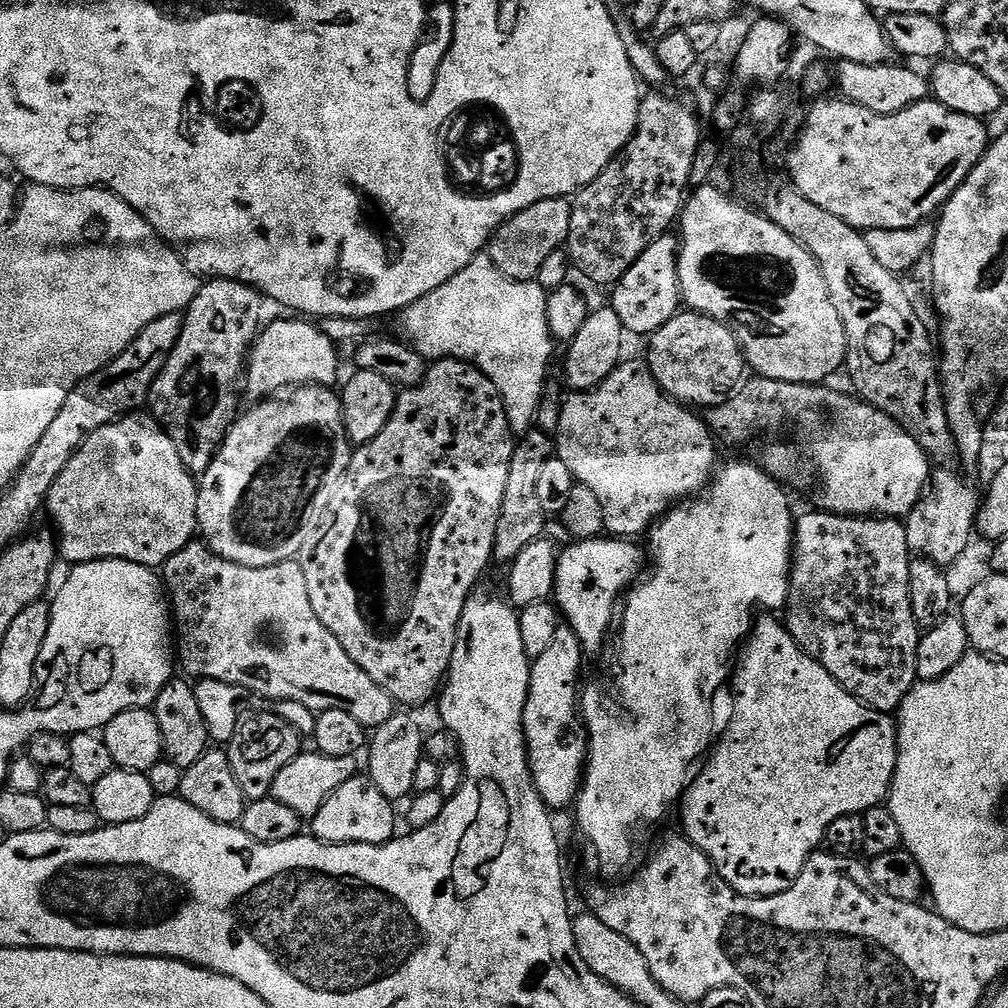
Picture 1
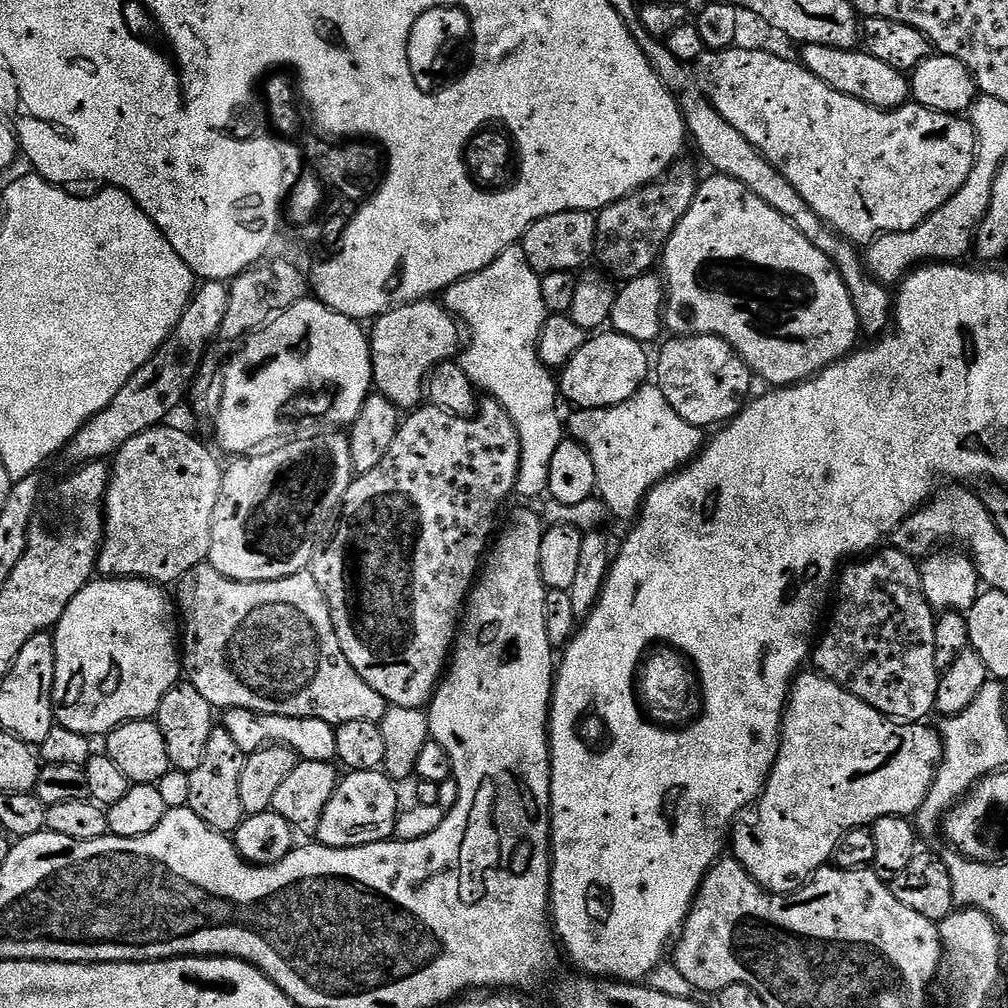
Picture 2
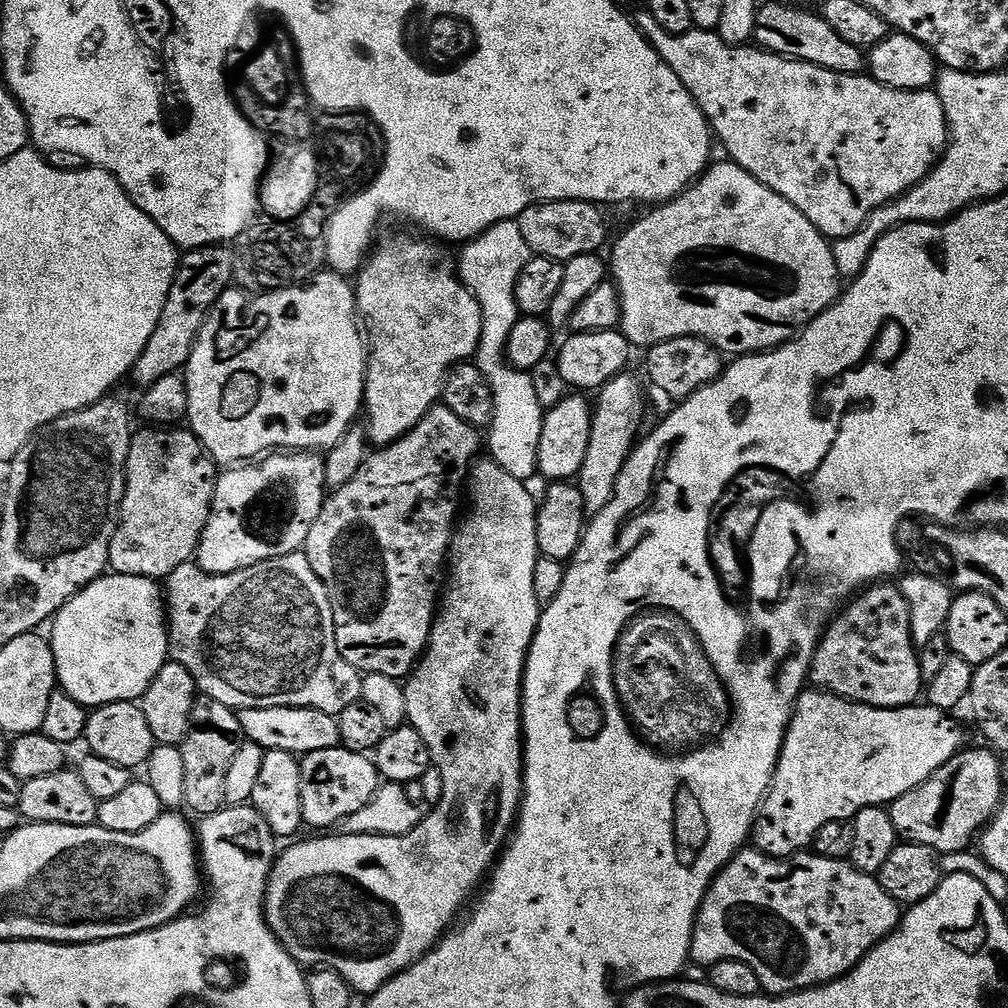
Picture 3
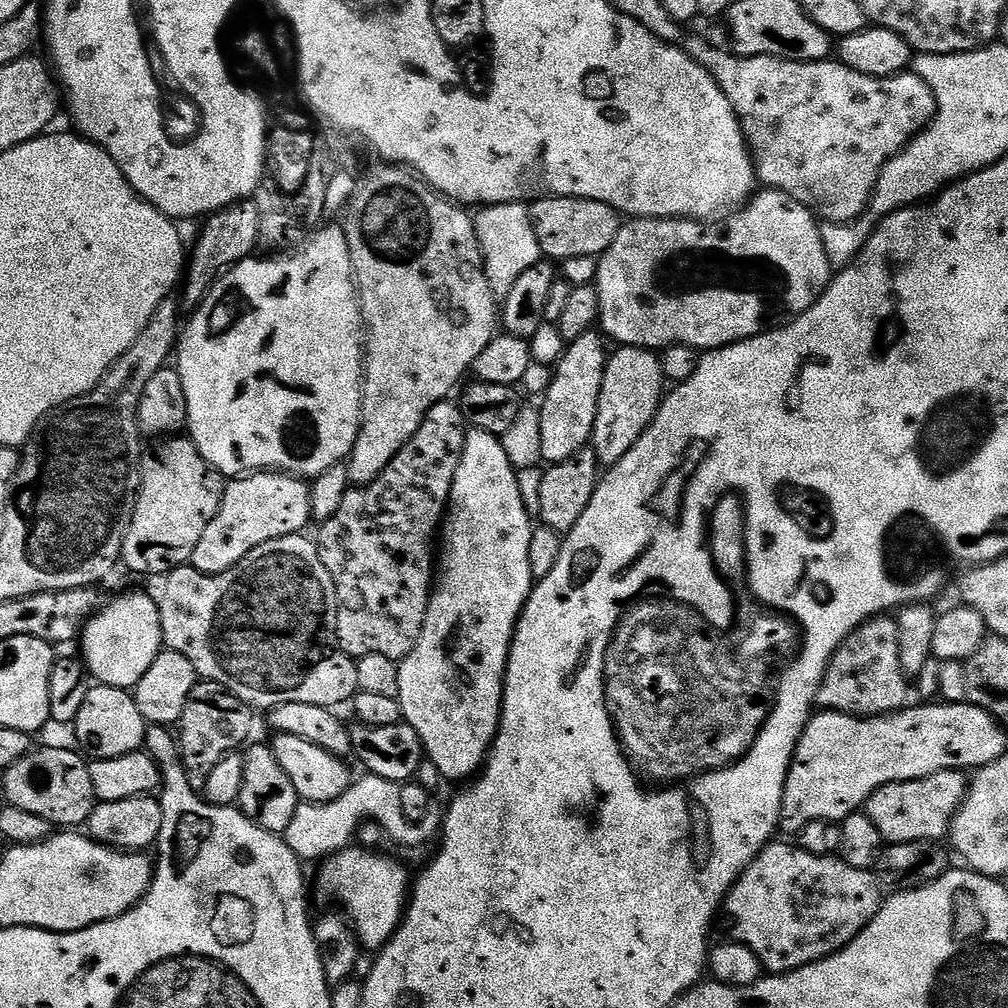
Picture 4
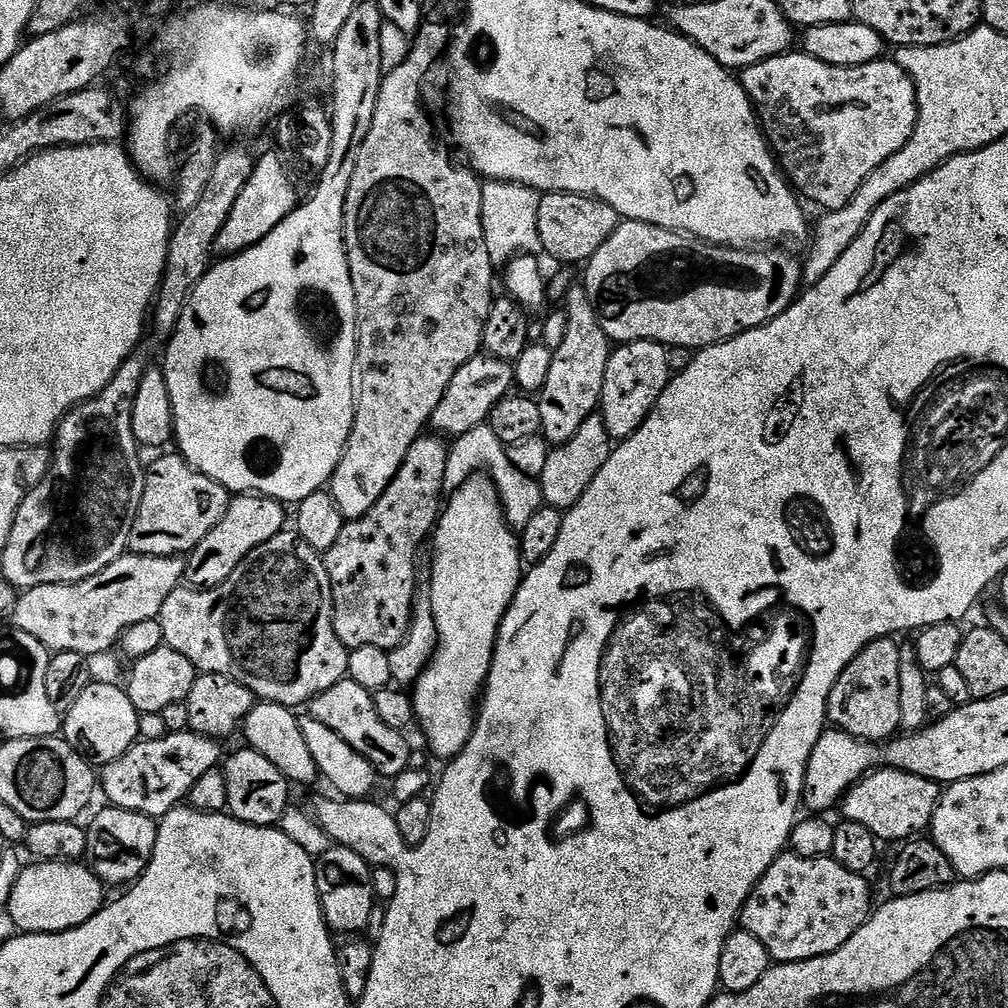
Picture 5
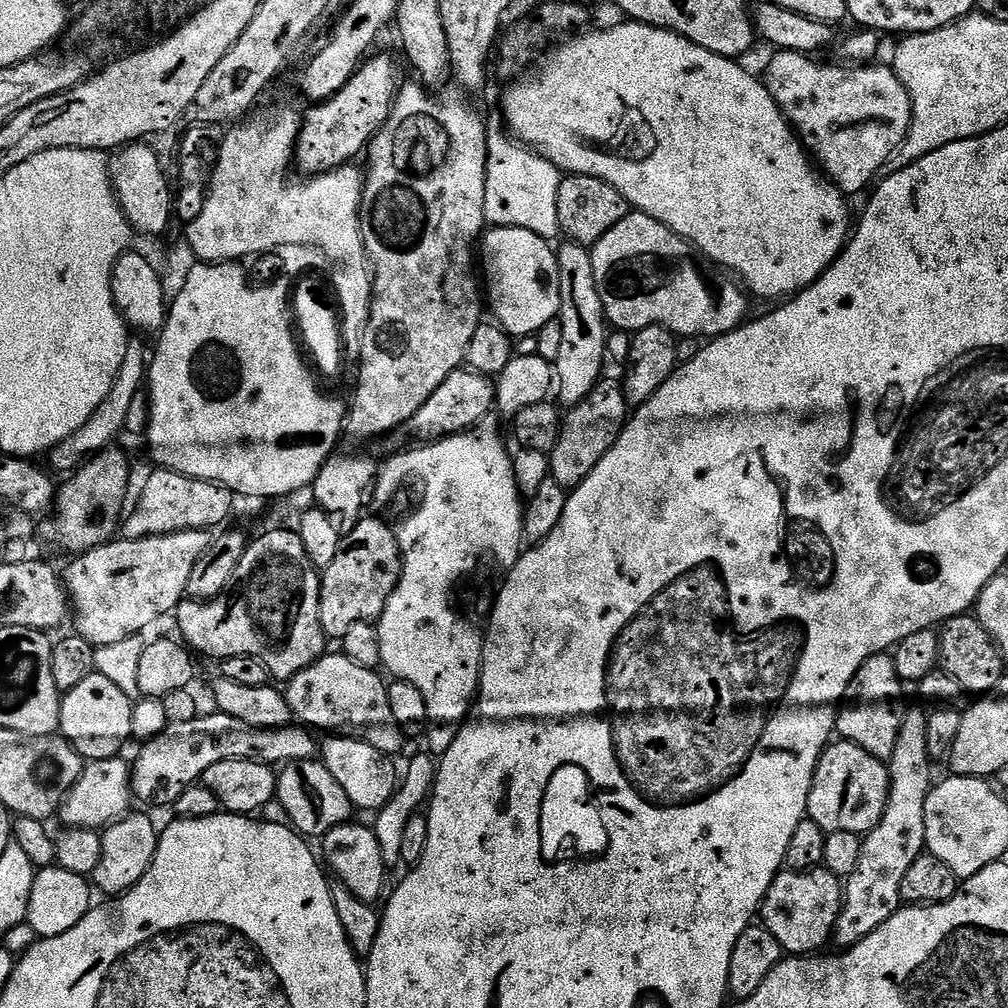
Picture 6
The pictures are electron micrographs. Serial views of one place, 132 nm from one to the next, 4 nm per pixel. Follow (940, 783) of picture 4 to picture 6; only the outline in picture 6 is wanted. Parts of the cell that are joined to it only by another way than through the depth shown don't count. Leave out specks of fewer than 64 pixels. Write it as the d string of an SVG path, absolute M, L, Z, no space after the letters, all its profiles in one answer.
M837 739L820 755L808 795L807 819L818 822L824 832L873 832L886 810L888 801L888 765L874 758L862 746Z

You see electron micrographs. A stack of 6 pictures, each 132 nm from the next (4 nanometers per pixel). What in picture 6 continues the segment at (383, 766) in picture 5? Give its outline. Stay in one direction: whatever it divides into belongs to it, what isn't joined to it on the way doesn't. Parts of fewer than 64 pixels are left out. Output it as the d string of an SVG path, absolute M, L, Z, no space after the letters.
M338 654L319 656L310 666L294 674L283 689L293 717L309 729L325 728L328 734L343 734L364 740L374 750L395 757L403 748L405 735L390 710L388 684L375 668L367 668Z

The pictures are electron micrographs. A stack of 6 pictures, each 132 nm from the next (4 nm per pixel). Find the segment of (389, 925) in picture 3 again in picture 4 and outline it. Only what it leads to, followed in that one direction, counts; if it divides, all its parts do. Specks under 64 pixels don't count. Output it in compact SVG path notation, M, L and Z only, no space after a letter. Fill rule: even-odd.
M468 428L466 446L462 450L462 462L458 462L458 470L454 473L454 486L450 490L448 511L442 525L442 535L438 540L438 571L434 576L432 594L428 597L428 609L426 618L422 622L422 634L418 638L414 650L410 650L407 658L399 661L398 664L398 686L400 687L398 699L403 723L415 730L422 742L427 759L432 760L440 771L440 775L448 782L449 780L464 779L467 781L469 778L475 777L483 769L484 761L491 753L496 732L500 729L500 711L504 705L504 672L508 669L508 655L512 649L516 623L519 622L524 603L528 601L528 596L534 587L530 568L530 544L534 531L534 520L522 502L522 490L518 490L517 471L518 469L510 462L510 458L506 458L504 441L501 437L490 434L486 430ZM349 846L343 852L335 856L329 856L319 865L320 884L328 896L333 896L346 913L347 919L351 921L356 929L356 938L365 949L373 948L379 950L392 939L394 933L400 929L400 922L406 915L406 901L410 896L410 876L408 872L396 860L388 856L379 856L376 850L365 850L360 846Z

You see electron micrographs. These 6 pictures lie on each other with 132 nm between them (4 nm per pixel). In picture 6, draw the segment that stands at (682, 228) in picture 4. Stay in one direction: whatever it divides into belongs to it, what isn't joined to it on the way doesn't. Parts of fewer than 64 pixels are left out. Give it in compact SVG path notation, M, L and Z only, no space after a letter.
M629 211L627 218L618 222L614 230L610 230L598 243L591 245L590 251L594 266L594 282L598 286L598 298L602 298L607 323L613 329L635 334L646 326L661 324L663 328L668 328L680 338L685 336L715 338L725 336L727 332L739 328L749 315L747 314L749 297L735 279L723 280L719 276L721 273L711 263L698 258L687 240L683 240L678 234L662 226L662 222L650 218L644 212Z

